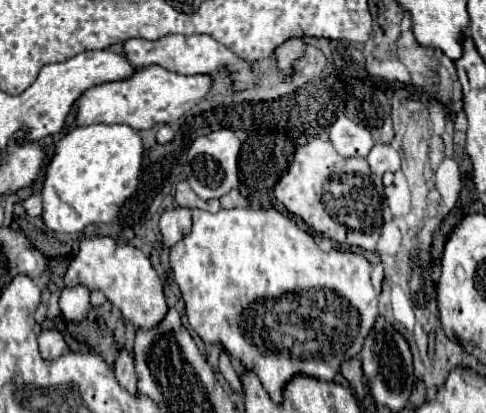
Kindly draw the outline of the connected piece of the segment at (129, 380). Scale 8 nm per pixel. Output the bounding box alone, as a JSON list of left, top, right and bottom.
[116,350,136,394]

